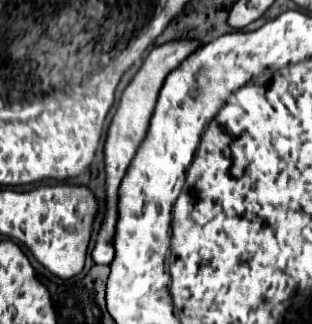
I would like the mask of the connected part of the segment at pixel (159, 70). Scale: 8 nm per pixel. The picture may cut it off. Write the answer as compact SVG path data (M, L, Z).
M167 42L163 46L153 48L149 52L149 56L145 58L141 70L135 74L135 78L131 80L131 84L125 88L125 92L121 96L121 104L119 104L119 108L117 108L117 112L113 116L113 122L109 126L107 140L105 140L105 194L107 196L105 196L103 224L99 228L99 234L97 234L97 240L95 240L95 248L91 252L95 264L111 264L111 260L115 256L113 234L115 234L115 222L117 222L117 192L119 192L119 184L121 184L123 176L127 174L127 168L131 166L131 160L135 158L139 146L143 144L143 140L147 136L149 120L153 116L153 110L155 110L157 96L159 96L159 90L163 86L163 80L189 54L193 54L195 48L199 48L199 42Z

